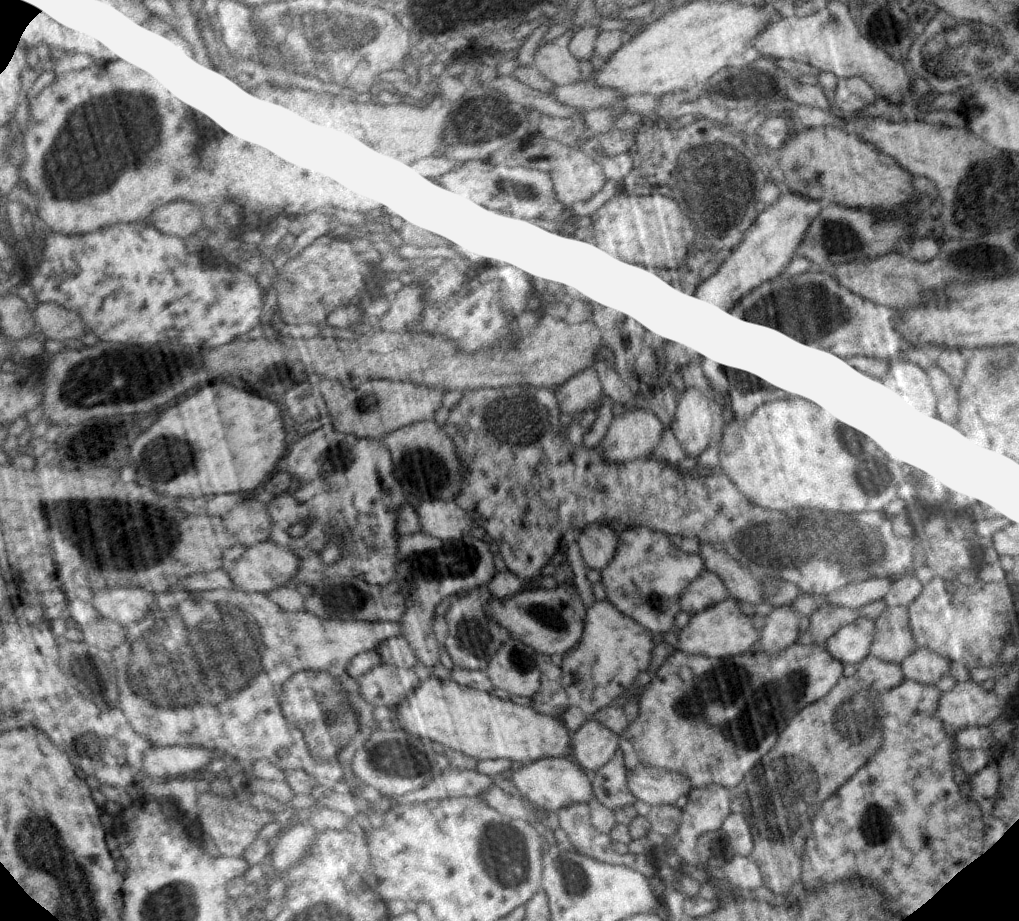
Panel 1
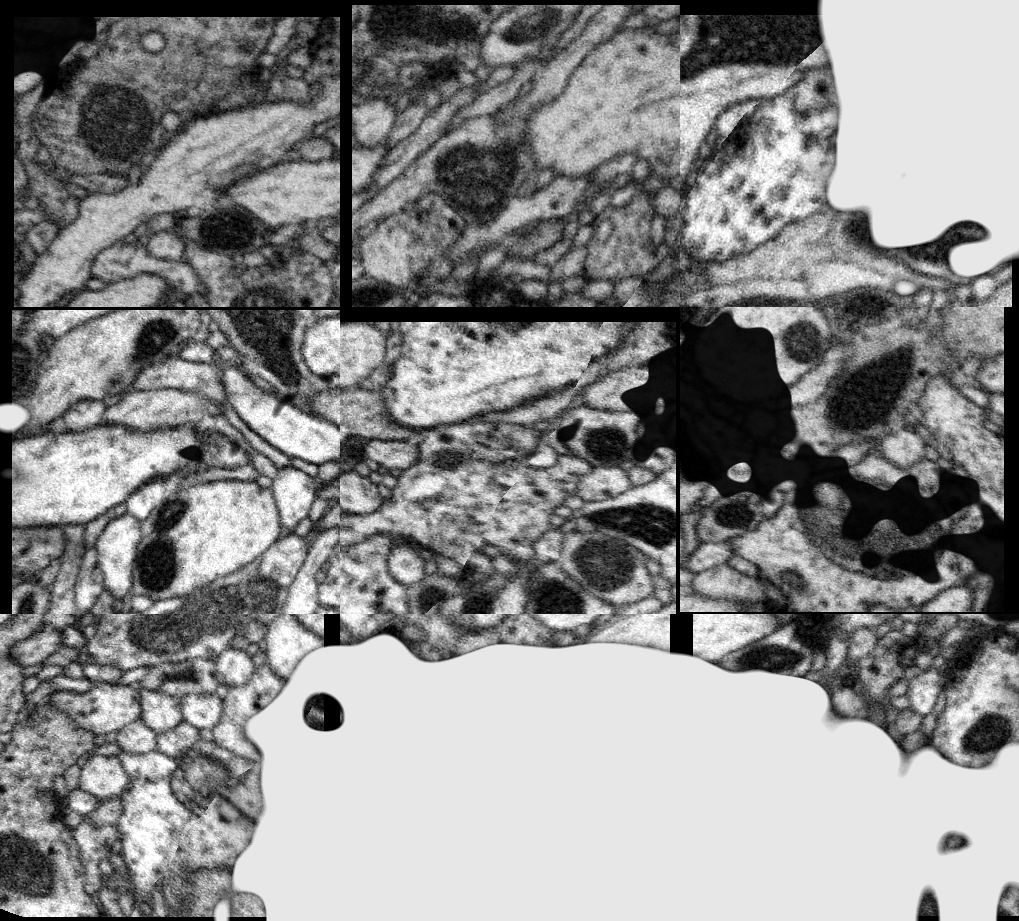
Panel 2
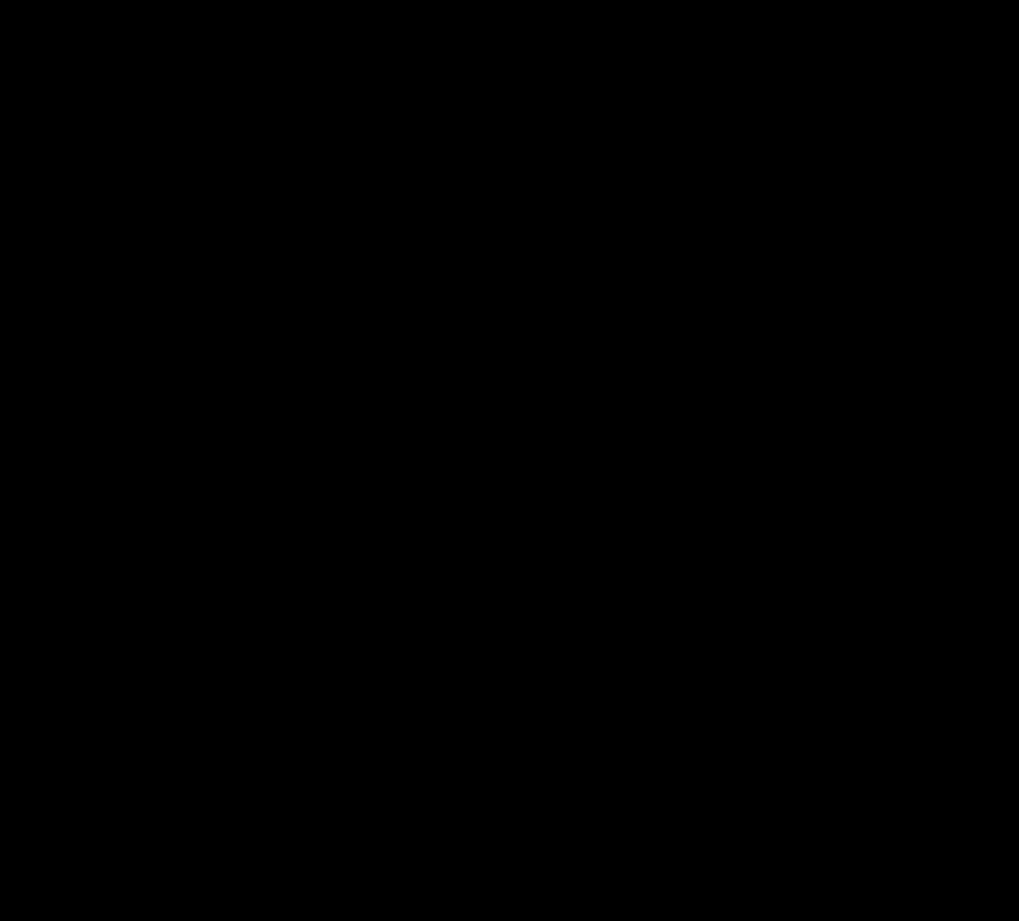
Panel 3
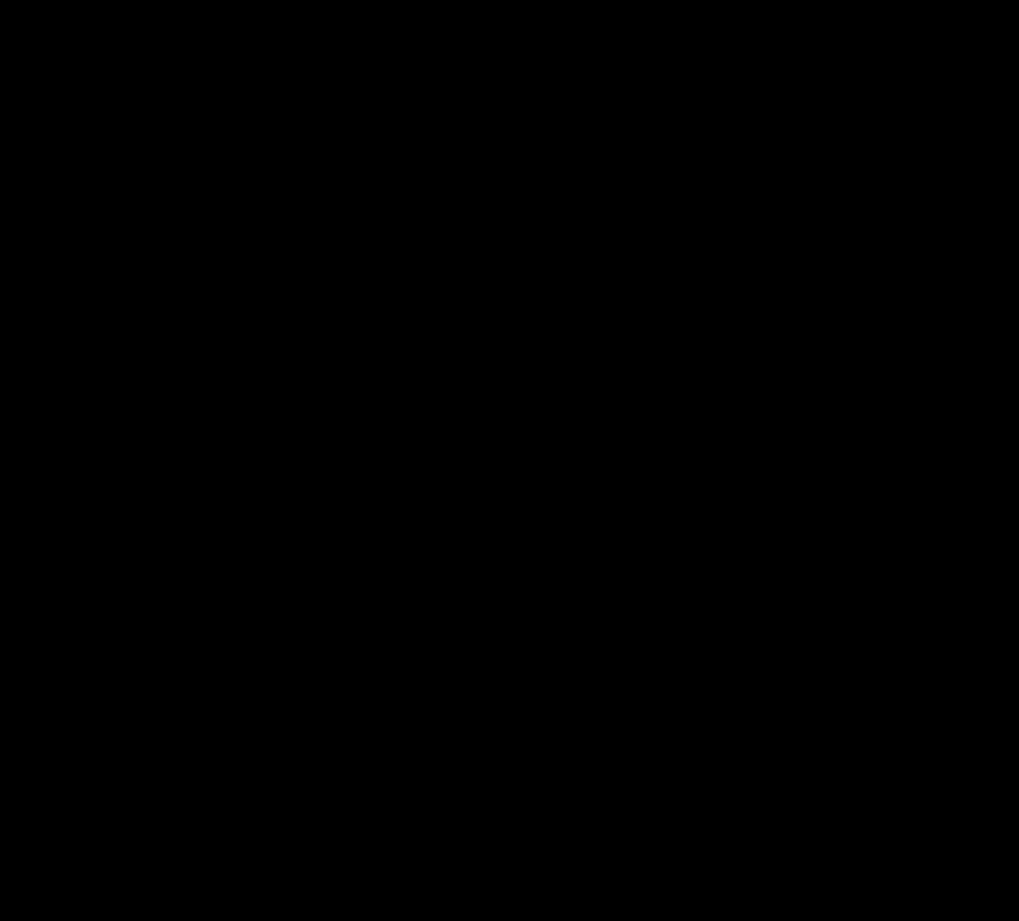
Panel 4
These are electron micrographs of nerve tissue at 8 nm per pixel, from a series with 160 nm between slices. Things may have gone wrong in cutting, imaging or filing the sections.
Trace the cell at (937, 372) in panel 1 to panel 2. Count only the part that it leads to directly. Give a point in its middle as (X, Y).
(89, 586)

